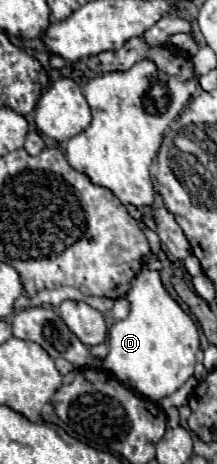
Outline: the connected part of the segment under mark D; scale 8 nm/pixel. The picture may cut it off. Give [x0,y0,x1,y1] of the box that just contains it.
[103,271,199,401]

